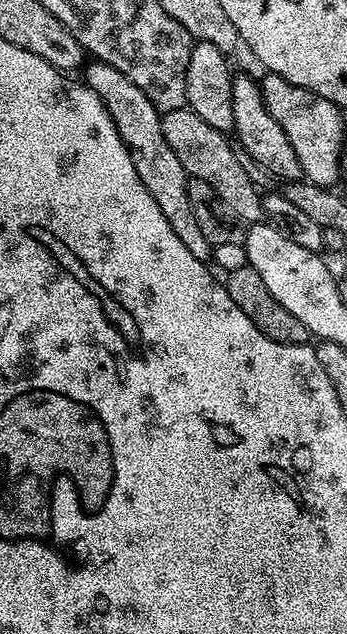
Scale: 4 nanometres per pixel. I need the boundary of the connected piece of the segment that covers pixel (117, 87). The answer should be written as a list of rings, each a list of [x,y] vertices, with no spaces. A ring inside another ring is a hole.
[[[92,61],[83,68],[82,74],[83,82],[87,83],[90,89],[94,89],[94,93],[98,93],[106,105],[122,141],[132,153],[134,169],[138,169],[138,177],[142,177],[142,185],[146,185],[146,193],[150,193],[150,197],[158,201],[158,209],[162,209],[166,221],[170,221],[170,229],[174,229],[182,245],[186,245],[186,249],[190,249],[194,257],[211,260],[212,243],[206,241],[206,236],[202,234],[202,228],[194,217],[194,209],[190,209],[190,177],[182,169],[182,161],[174,157],[174,149],[166,145],[166,137],[162,137],[161,112],[156,110],[150,97],[146,97],[146,93],[142,93],[142,89],[134,85],[130,77],[126,77],[126,73],[118,73],[118,69],[110,65]]]

